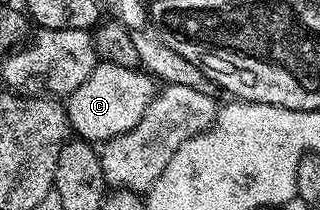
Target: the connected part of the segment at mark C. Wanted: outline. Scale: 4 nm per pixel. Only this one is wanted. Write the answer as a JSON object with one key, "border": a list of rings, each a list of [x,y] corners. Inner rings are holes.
{"border":[[[100,62],[94,72],[78,84],[76,91],[67,95],[66,113],[71,133],[86,142],[103,144],[109,138],[130,132],[130,128],[142,120],[157,93],[157,83],[143,69],[131,70],[113,62]]]}

